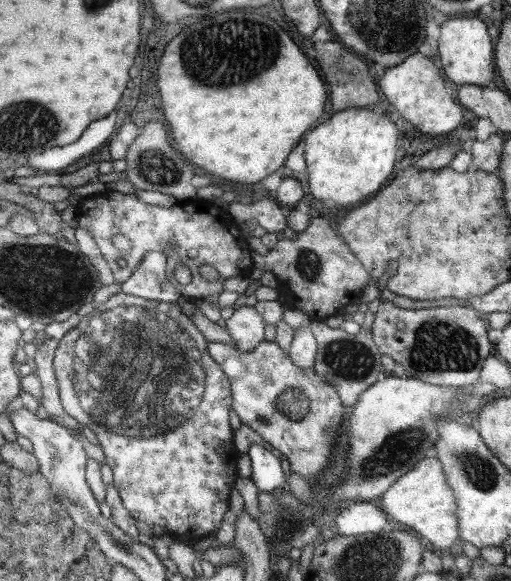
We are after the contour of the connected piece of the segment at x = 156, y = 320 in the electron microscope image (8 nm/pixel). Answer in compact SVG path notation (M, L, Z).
M120 291L109 297L106 302L96 305L91 313L81 316L80 323L61 340L54 356L55 374L63 408L79 424L87 426L97 436L104 451L107 466L112 468L113 486L117 488L123 506L137 521L142 520L151 527L159 524L167 530L172 538L185 542L189 546L205 536L210 536L209 532L213 532L221 526L223 516L229 508L229 494L231 494L233 486L236 486L237 470L235 470L235 466L239 460L237 450L233 446L233 432L229 426L232 380L225 374L224 368L212 358L211 352L207 352L207 342L203 336L195 328L195 324L179 310L177 302L147 300Z

